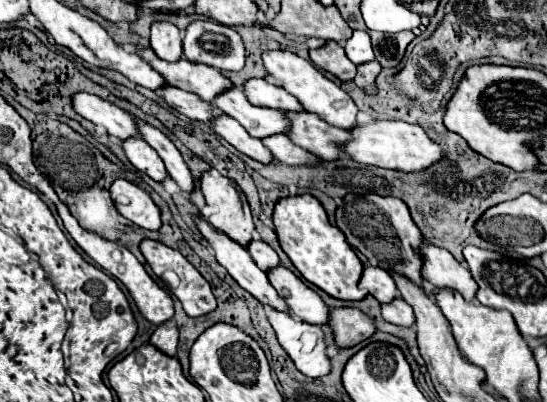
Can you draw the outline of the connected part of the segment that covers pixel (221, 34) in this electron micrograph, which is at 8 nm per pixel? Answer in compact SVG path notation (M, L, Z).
M194 20L184 34L184 56L218 70L244 68L244 44L238 32L214 20Z

